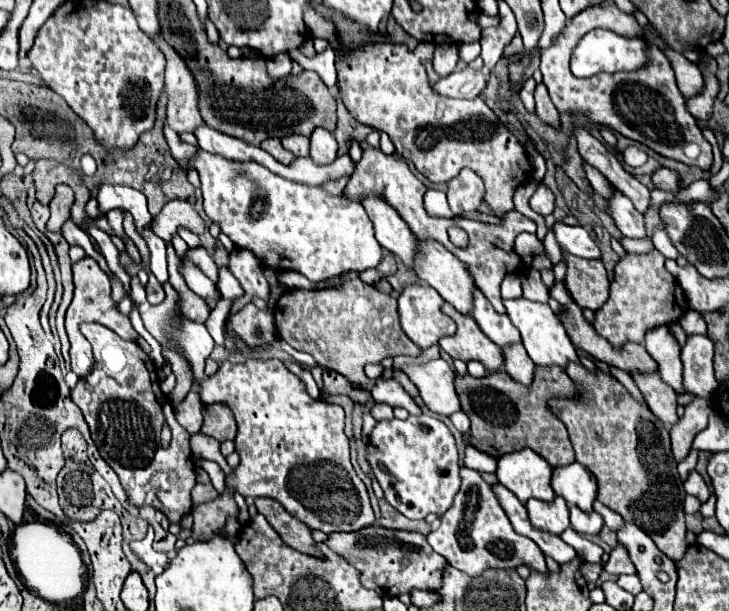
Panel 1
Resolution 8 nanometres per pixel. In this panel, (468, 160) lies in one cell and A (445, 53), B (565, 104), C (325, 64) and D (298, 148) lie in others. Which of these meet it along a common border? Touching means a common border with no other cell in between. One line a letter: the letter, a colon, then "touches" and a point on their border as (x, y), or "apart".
A: touches (434, 51)
B: apart
C: touches (337, 74)
D: apart

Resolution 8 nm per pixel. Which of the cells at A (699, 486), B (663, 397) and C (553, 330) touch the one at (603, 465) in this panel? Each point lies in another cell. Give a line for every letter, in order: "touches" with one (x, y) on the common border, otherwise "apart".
A: touches (684, 488)
B: touches (656, 416)
C: touches (570, 362)

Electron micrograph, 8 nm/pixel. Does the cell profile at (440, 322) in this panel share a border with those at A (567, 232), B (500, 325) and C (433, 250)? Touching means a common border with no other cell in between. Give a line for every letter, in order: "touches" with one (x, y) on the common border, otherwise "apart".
A: apart
B: apart
C: touches (433, 288)

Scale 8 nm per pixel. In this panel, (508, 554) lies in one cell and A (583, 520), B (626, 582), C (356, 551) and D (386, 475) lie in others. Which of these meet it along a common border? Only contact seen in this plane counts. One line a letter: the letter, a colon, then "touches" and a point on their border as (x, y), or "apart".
A: apart
B: apart
C: touches (437, 552)
D: touches (457, 491)

